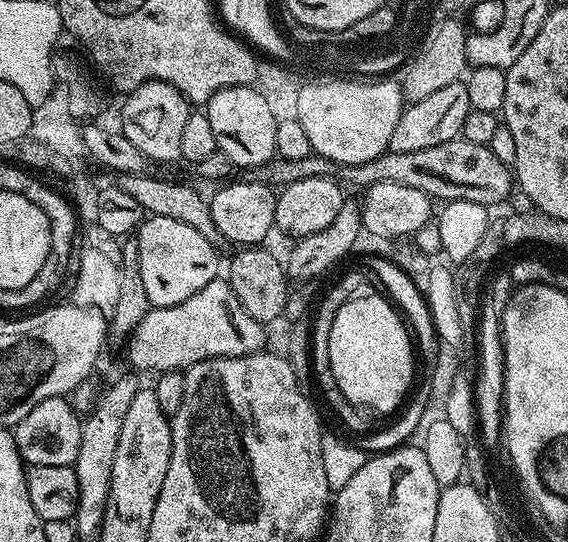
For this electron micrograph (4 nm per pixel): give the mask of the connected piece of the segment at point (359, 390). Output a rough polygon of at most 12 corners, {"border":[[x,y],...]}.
{"border":[[383,294],[344,303],[328,338],[338,390],[391,416],[412,343]]}

